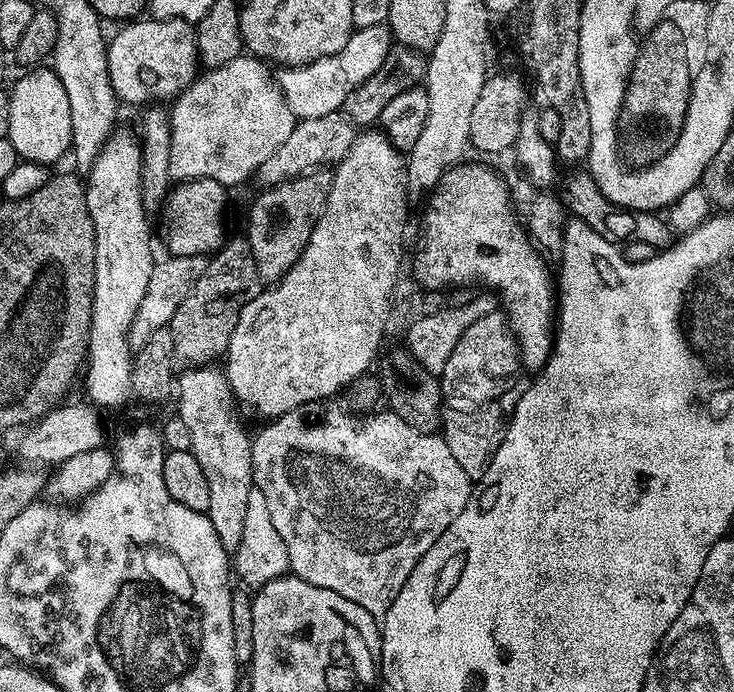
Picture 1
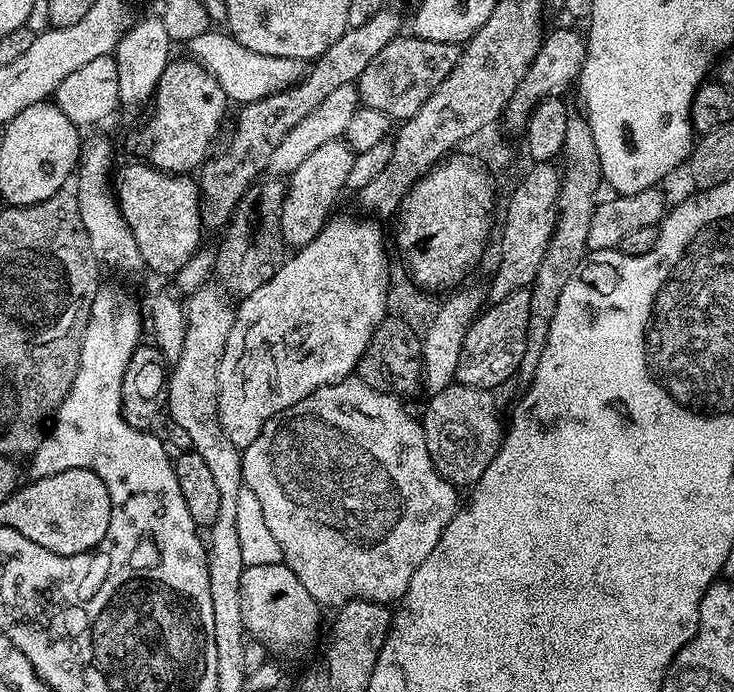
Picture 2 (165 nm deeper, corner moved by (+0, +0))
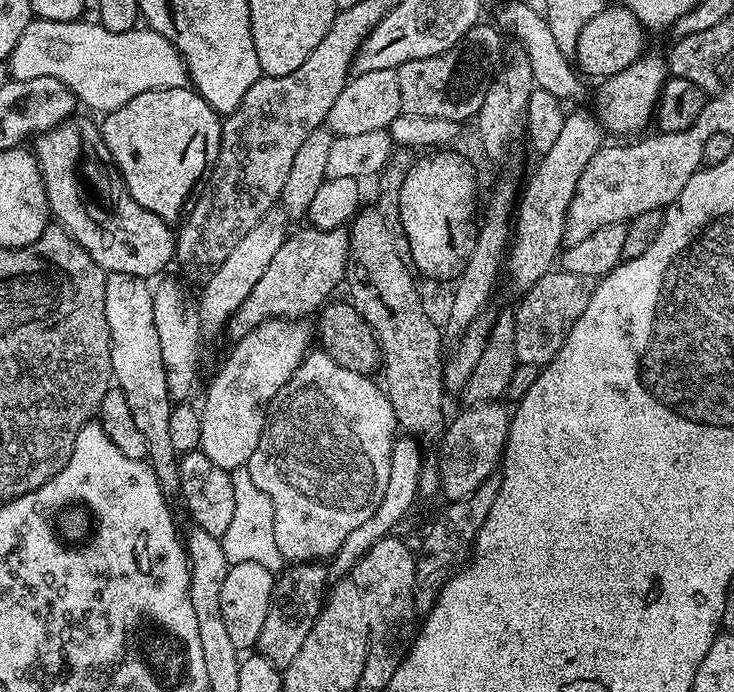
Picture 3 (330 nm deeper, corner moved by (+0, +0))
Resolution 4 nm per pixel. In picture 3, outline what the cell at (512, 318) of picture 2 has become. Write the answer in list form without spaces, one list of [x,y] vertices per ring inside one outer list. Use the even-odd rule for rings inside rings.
[[[553,270],[538,278],[534,286],[530,286],[523,293],[520,300],[520,309],[515,309],[516,322],[516,359],[519,363],[534,363],[539,366],[549,364],[558,350],[562,350],[564,340],[568,336],[568,329],[578,322],[582,310],[586,310],[590,288],[585,277],[575,276],[563,270]]]

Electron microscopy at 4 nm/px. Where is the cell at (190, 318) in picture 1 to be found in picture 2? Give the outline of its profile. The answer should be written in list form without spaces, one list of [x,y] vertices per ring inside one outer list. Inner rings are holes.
[[[273,176],[266,180],[252,185],[237,203],[232,219],[223,229],[224,241],[220,248],[215,249],[215,275],[220,275],[219,283],[236,298],[254,294],[258,286],[270,282],[270,278],[286,259],[286,245],[280,237],[280,211],[287,185],[283,179]]]

